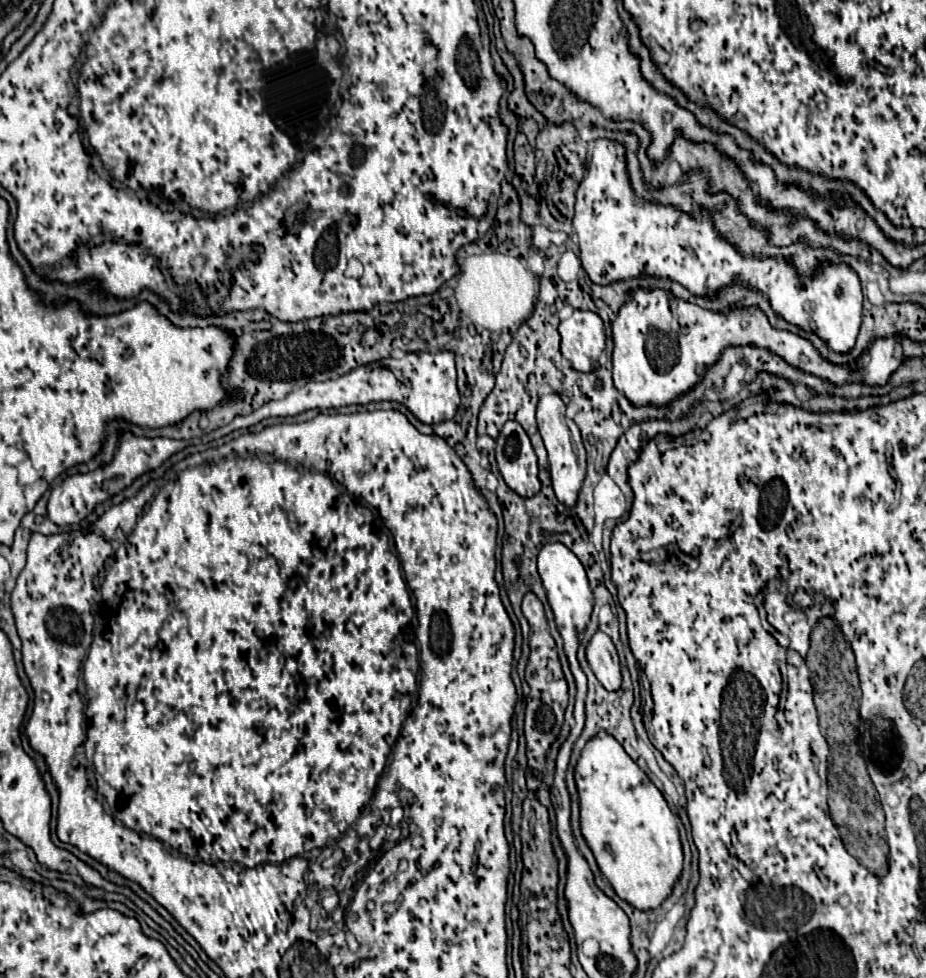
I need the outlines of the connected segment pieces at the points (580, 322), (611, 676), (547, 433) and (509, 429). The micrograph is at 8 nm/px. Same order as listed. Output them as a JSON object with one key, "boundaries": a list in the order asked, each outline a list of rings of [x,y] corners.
{"boundaries":[[[[575,310],[559,324],[561,354],[577,372],[593,372],[599,368],[599,356],[605,350],[603,322],[589,310]]],[[[597,630],[595,636],[591,638],[587,646],[587,660],[597,676],[597,680],[603,684],[607,690],[617,690],[621,688],[621,672],[619,672],[619,656],[617,650],[611,642],[611,638]]],[[[547,394],[547,396],[539,398],[537,424],[539,424],[541,438],[545,442],[545,448],[549,452],[549,462],[551,462],[549,472],[551,472],[555,496],[561,504],[575,506],[577,494],[579,494],[583,478],[585,478],[585,448],[581,442],[579,428],[575,426],[575,422],[571,418],[565,416],[565,404],[557,394]]],[[[509,420],[495,444],[495,456],[499,472],[505,484],[523,498],[531,498],[539,492],[541,480],[537,476],[537,456],[525,430]]]]}

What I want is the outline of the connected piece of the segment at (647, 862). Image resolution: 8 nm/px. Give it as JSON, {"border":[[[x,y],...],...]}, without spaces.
{"border":[[[597,736],[587,742],[581,752],[575,782],[581,802],[581,832],[595,854],[599,870],[609,878],[615,894],[637,910],[653,910],[663,904],[673,892],[683,870],[683,850],[679,840],[677,816],[669,810],[663,794],[647,778],[647,774],[629,758],[621,744],[609,736]]]}

